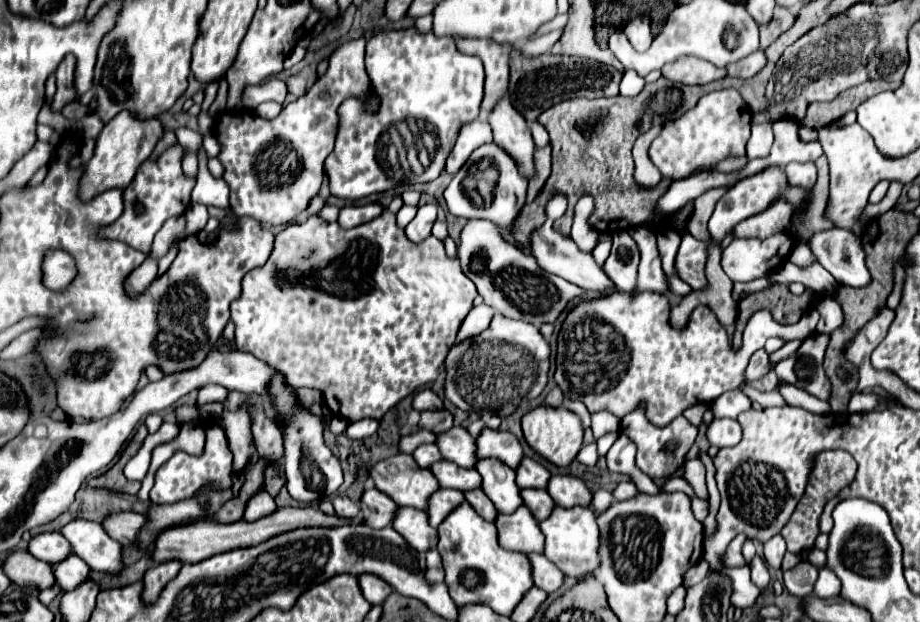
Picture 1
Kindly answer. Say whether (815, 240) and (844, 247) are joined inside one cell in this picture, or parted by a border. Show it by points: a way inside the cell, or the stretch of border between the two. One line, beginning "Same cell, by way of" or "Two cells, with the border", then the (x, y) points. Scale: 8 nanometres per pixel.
Same cell, by way of (830, 235)

